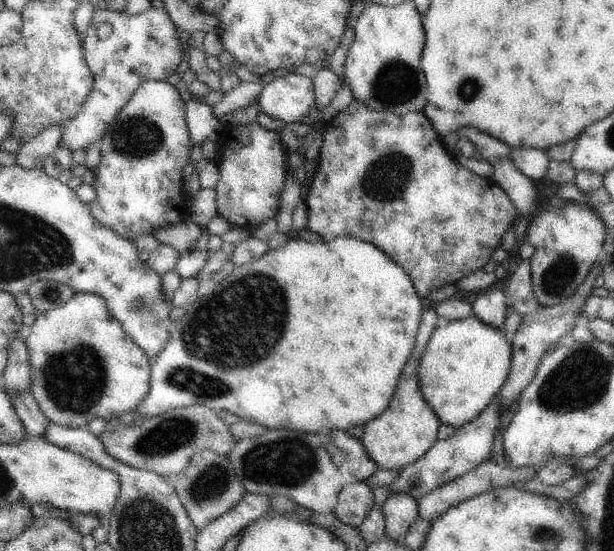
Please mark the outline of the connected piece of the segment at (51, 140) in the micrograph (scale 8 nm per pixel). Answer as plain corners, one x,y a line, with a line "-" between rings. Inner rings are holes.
54,124
48,126
46,130
42,130
38,136
34,136
30,142
26,142
21,146
16,155
16,163
22,168
36,168
40,166
43,168
44,160
54,153
60,146
60,138
64,134
64,124

